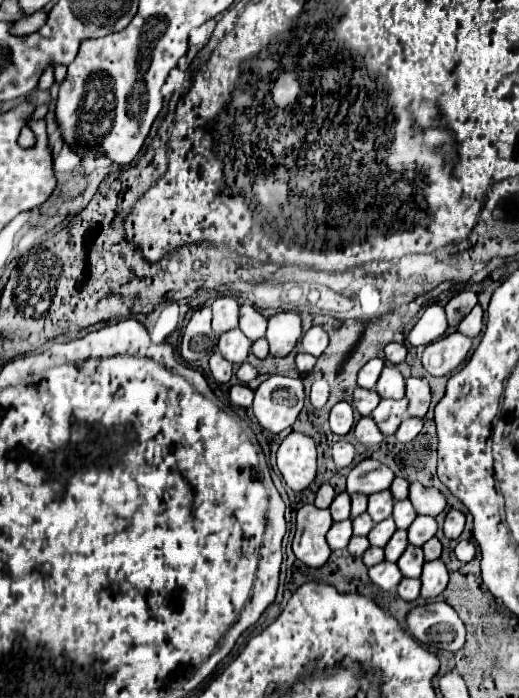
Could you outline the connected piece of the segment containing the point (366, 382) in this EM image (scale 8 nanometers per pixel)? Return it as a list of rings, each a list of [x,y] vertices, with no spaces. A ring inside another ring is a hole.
[[[374,358],[368,364],[364,364],[362,370],[358,372],[358,386],[362,386],[362,388],[374,388],[374,384],[376,384],[382,368],[384,368],[384,360],[380,360],[380,358]]]

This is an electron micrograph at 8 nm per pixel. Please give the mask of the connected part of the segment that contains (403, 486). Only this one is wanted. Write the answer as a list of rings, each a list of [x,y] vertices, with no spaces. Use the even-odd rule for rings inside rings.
[[[394,478],[392,486],[390,486],[390,492],[392,492],[394,500],[404,500],[404,498],[408,498],[408,486],[410,486],[410,484],[408,484],[404,478]]]

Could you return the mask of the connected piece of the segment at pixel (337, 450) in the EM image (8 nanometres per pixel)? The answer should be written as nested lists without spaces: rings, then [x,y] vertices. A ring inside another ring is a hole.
[[[340,440],[340,442],[336,442],[332,446],[332,456],[334,456],[334,464],[336,464],[338,470],[348,468],[352,464],[352,460],[354,460],[354,454],[356,454],[356,450],[354,450],[354,446],[350,442]]]

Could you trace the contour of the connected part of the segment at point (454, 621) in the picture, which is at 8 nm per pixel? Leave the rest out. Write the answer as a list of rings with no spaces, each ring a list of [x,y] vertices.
[[[428,602],[416,606],[406,616],[408,632],[434,648],[456,652],[464,646],[466,628],[452,606],[446,602]]]

